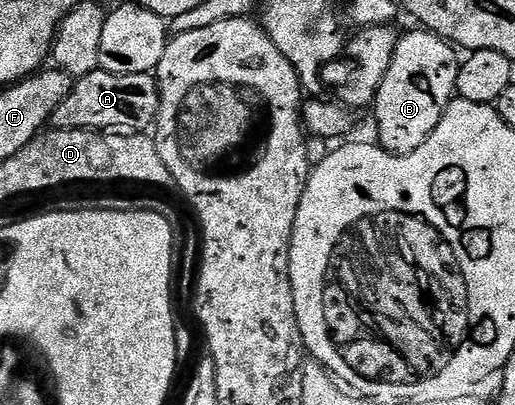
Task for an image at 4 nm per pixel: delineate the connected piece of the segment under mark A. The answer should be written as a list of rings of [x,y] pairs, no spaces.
[[[98,68],[72,84],[69,95],[58,105],[49,123],[59,130],[144,132],[154,126],[159,109],[159,85],[154,74],[117,75]]]

